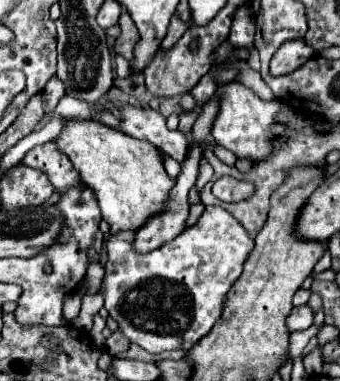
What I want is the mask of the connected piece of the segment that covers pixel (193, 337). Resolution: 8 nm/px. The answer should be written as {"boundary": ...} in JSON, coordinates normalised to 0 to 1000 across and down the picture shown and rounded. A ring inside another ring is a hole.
{"boundary":[[[606,543],[600,564],[582,585],[547,606],[535,606],[512,633],[476,643],[459,659],[412,669],[388,654],[394,606],[365,606],[329,617],[312,633],[318,690],[312,727],[300,738],[300,769],[312,780],[306,806],[324,832],[335,832],[359,864],[359,874],[418,916],[441,927],[476,927],[506,916],[559,921],[647,837],[665,774],[694,732],[712,722],[718,685],[747,654],[747,627],[724,612],[724,601],[653,543]]]}

